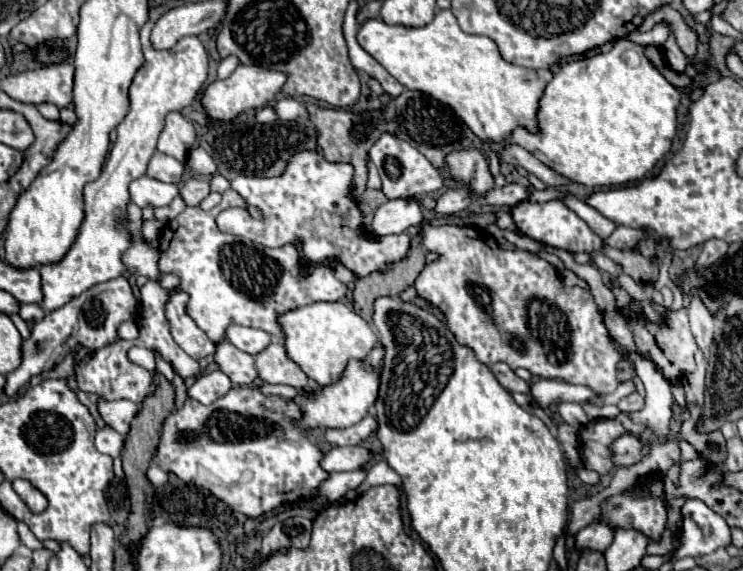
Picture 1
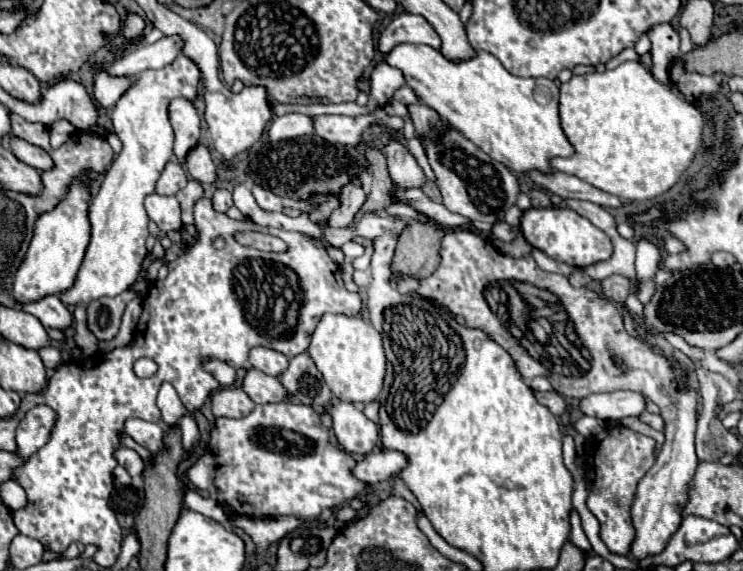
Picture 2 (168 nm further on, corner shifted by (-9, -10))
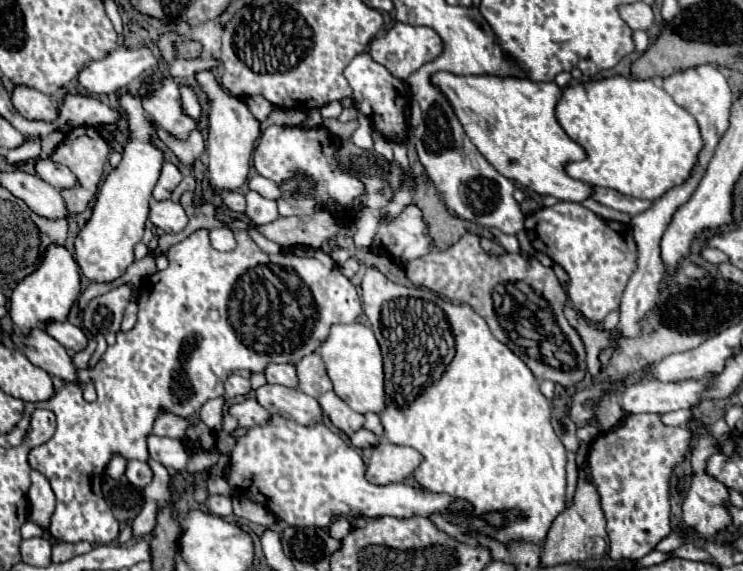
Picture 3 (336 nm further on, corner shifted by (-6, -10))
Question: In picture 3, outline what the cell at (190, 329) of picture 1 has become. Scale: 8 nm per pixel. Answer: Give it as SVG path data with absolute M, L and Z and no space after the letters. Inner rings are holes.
M232 375L228 377L228 381L224 383L226 387L226 395L228 397L238 397L238 395L248 395L252 391L250 387L250 381L244 379L244 377L238 377L238 375Z

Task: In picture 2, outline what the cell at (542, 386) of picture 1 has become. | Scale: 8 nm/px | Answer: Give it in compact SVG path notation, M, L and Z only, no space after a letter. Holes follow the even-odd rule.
M615 391L615 393L593 393L579 401L579 411L589 417L603 421L621 421L631 415L645 411L645 401L641 393L635 391Z

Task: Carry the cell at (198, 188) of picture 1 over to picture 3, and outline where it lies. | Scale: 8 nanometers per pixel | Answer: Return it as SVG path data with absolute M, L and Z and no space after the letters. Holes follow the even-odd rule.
M228 191L228 193L224 193L224 195L222 195L222 201L224 201L224 205L226 205L230 211L234 211L234 213L238 213L238 215L242 215L242 213L246 211L246 197L244 197L242 193L238 193L238 191Z

